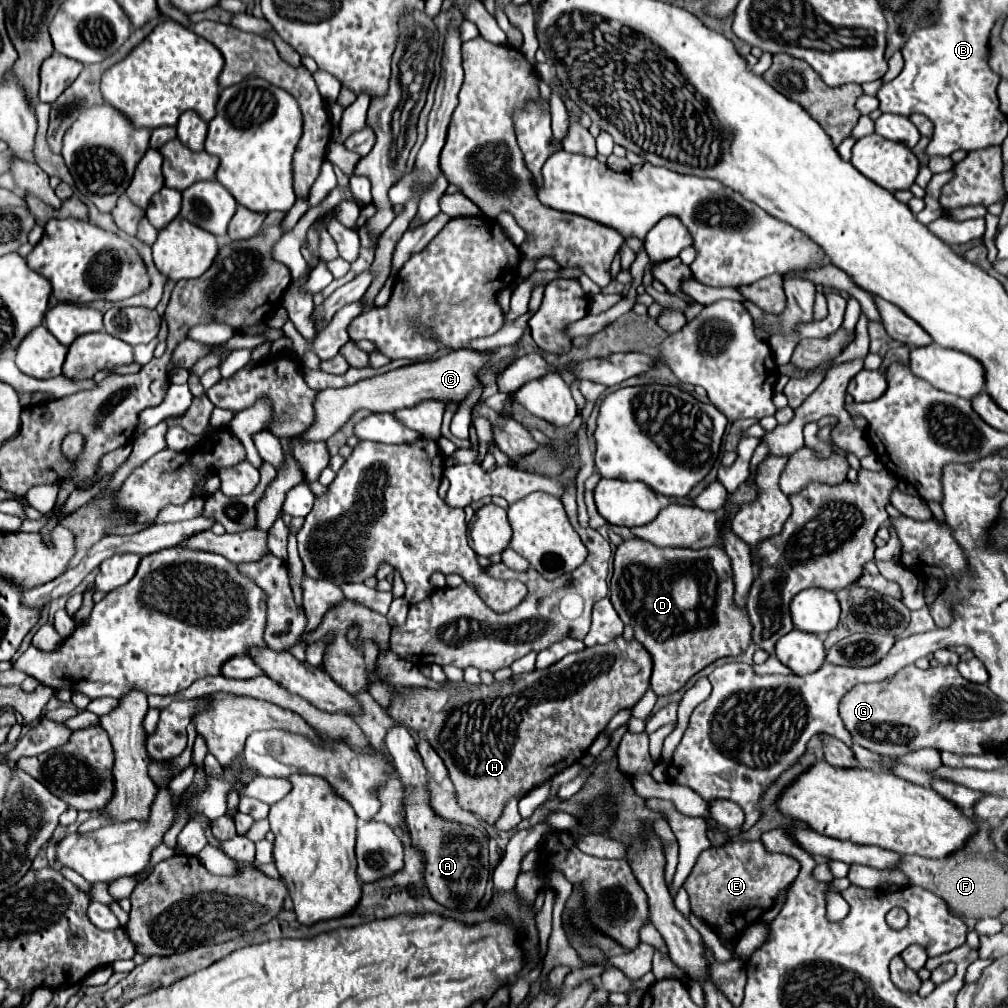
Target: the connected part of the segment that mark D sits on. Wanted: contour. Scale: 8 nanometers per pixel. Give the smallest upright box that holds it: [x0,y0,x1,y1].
[611,538,751,696]

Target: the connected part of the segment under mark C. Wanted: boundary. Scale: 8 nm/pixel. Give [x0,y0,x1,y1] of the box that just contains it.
[299,350,489,440]

